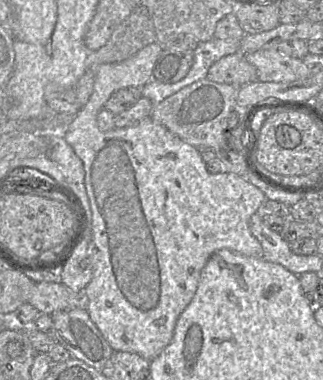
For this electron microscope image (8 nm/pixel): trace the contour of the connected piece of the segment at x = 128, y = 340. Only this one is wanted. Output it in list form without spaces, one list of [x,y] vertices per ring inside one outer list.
[[[154,42],[119,63],[103,63],[96,65],[93,92],[84,107],[82,107],[77,115],[64,127],[63,131],[65,141],[74,149],[76,155],[83,162],[85,170],[84,182],[92,212],[94,268],[93,277],[84,290],[84,307],[87,309],[91,320],[95,323],[114,351],[136,353],[148,361],[152,361],[159,356],[170,344],[177,320],[192,301],[198,288],[201,272],[214,253],[222,249],[228,249],[245,256],[263,258],[262,246],[251,234],[249,222],[255,213],[262,212],[262,207],[267,201],[266,196],[260,189],[239,175],[228,172],[220,174],[208,172],[206,163],[202,160],[197,148],[183,142],[165,127],[154,122],[151,117],[132,127],[114,128],[106,132],[98,128],[97,115],[104,108],[109,97],[115,91],[122,88],[142,88],[146,85],[152,78],[154,65],[162,50],[162,45],[158,42]]]

